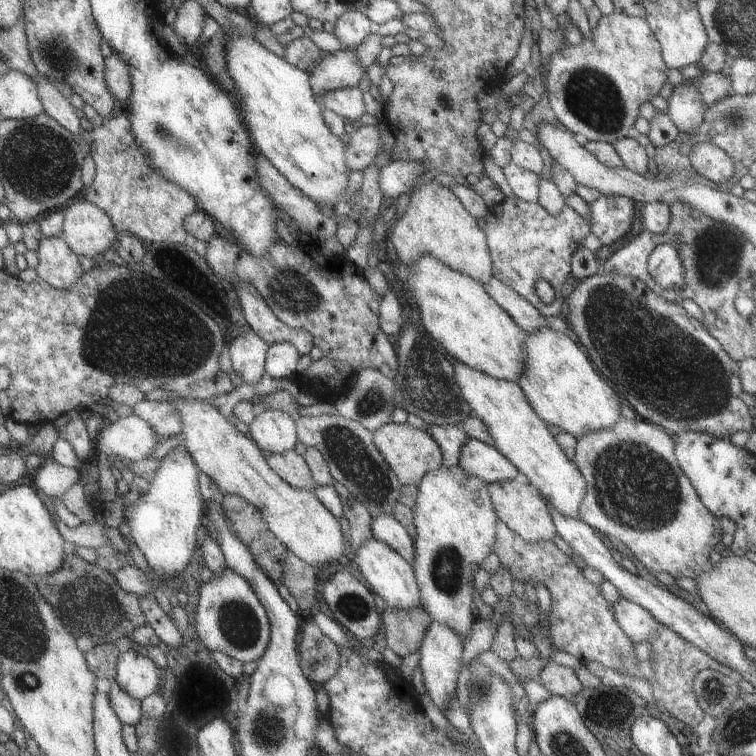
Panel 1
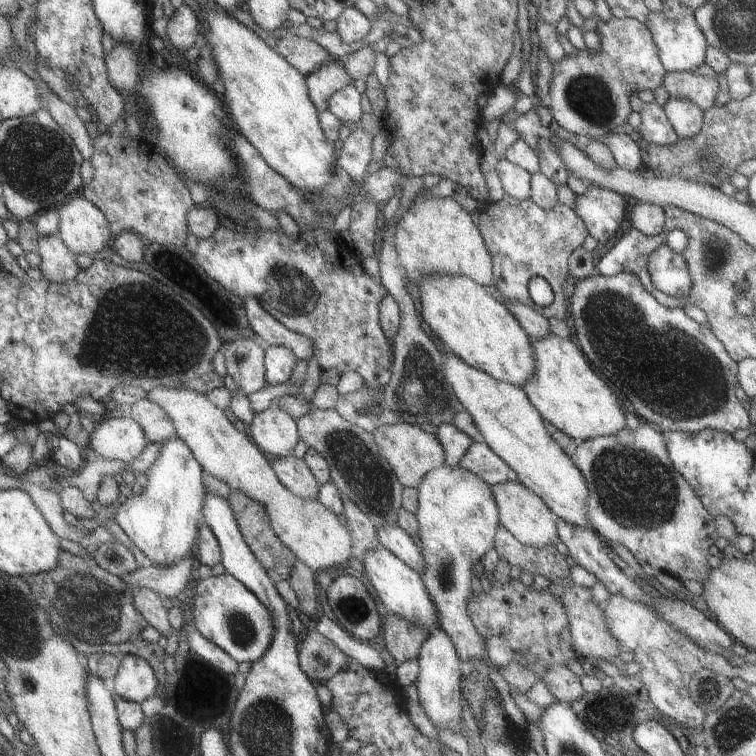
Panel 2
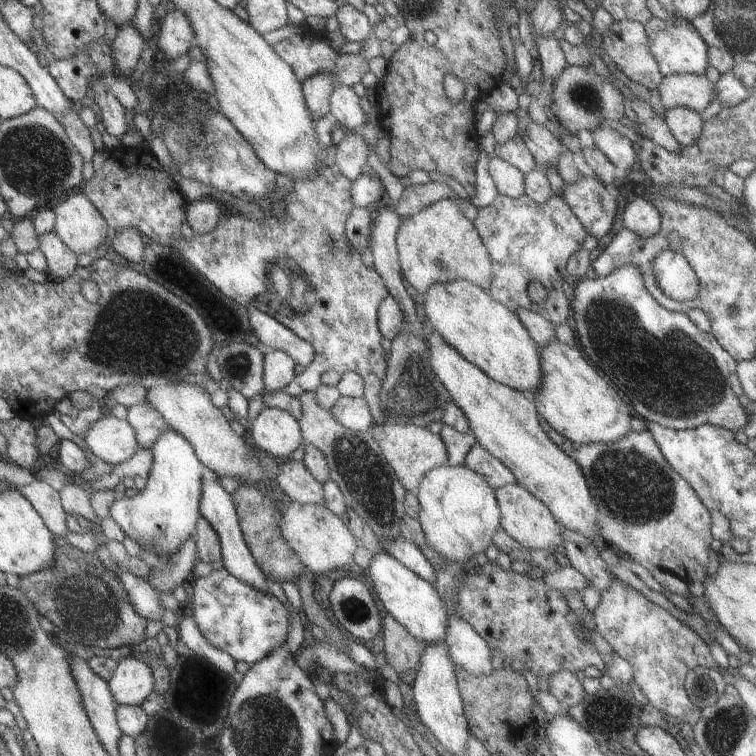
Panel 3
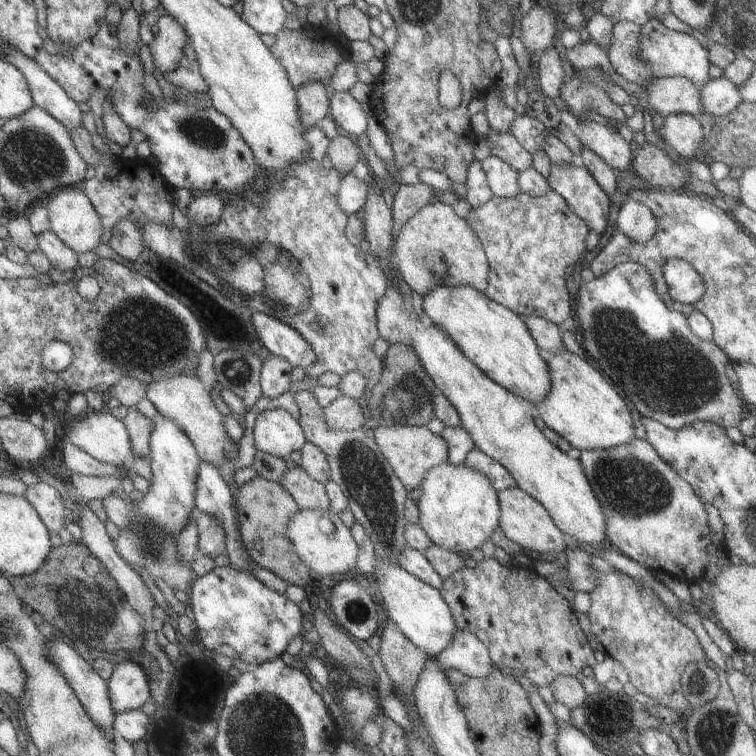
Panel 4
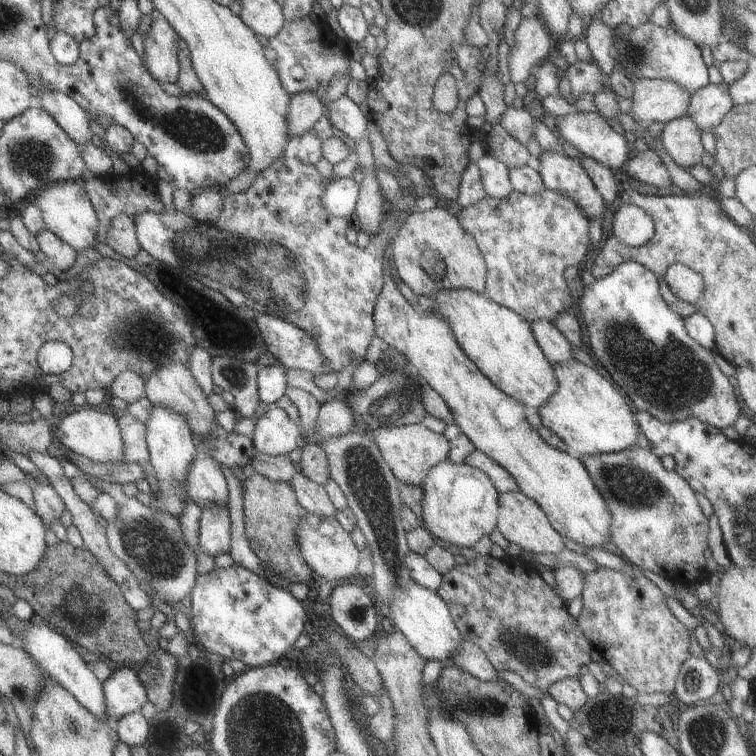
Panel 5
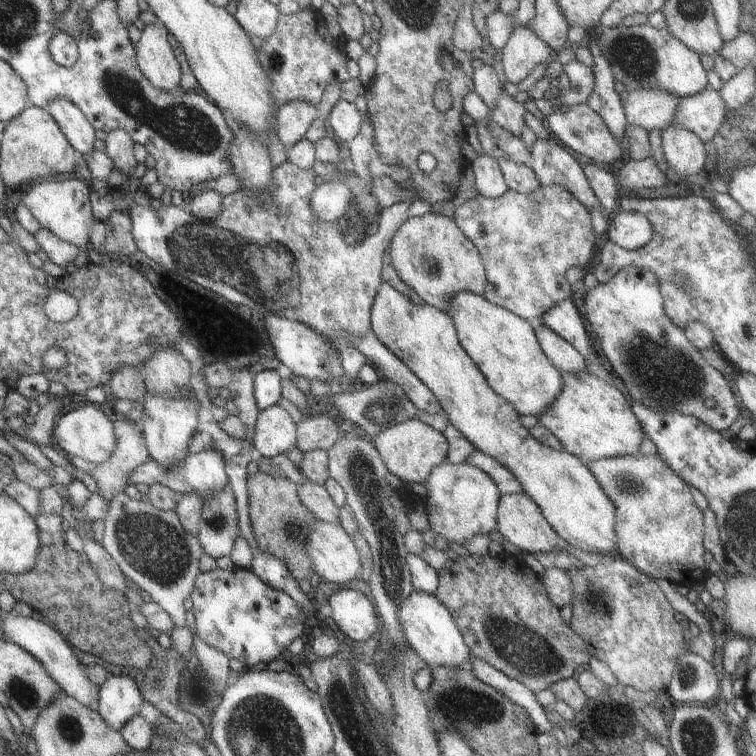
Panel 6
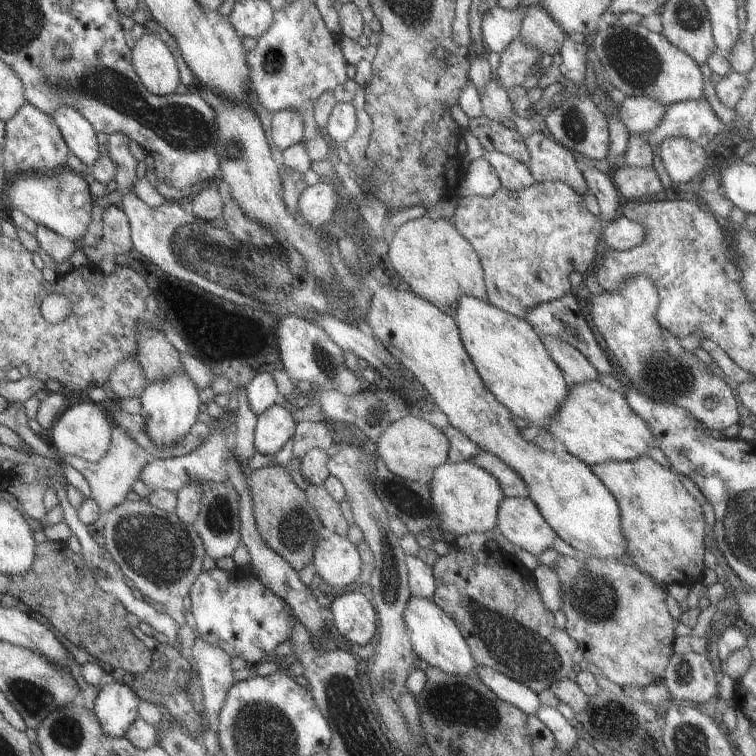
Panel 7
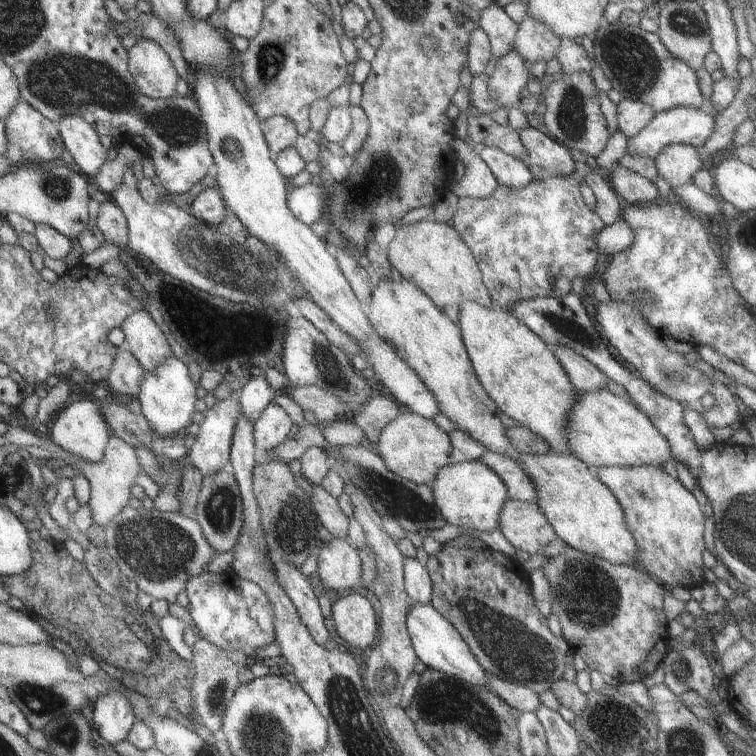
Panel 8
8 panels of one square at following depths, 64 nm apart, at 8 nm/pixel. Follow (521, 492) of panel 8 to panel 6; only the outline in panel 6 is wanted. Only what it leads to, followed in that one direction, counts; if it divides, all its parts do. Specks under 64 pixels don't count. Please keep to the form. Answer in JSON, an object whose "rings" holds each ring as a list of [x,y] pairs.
{"rings":[[[474,451],[465,460],[468,464],[483,470],[496,483],[501,495],[522,493],[522,485],[518,479],[495,458],[482,451]]]}

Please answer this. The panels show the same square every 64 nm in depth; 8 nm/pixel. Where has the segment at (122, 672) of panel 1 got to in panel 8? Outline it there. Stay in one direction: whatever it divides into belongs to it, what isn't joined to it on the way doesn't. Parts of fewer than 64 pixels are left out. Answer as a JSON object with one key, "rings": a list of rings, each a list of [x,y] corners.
{"rings":[[[118,691],[100,695],[94,702],[93,728],[108,744],[123,741],[137,721],[131,702]]]}

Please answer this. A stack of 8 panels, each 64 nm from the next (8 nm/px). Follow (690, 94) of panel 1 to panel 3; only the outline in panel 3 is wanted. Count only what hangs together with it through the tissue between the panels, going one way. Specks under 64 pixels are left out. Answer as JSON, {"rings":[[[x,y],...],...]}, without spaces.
{"rings":[[[672,107],[665,110],[664,118],[673,137],[680,146],[691,145],[698,140],[703,121],[701,113],[688,107]]]}

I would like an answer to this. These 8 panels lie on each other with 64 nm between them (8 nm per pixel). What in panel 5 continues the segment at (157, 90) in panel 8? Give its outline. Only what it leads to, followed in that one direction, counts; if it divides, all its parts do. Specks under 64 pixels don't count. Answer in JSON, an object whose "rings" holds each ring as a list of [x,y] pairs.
{"rings":[[[163,18],[153,20],[148,36],[143,40],[146,51],[145,68],[158,82],[173,82],[179,76],[180,35]]]}

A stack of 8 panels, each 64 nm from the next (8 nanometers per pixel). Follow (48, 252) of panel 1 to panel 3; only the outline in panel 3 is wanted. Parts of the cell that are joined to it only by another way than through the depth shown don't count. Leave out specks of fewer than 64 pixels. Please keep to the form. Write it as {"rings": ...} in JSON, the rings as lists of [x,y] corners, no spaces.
{"rings":[[[54,231],[38,237],[39,249],[46,257],[48,266],[47,274],[53,274],[58,278],[68,278],[74,274],[77,263],[77,254],[73,253],[57,236]]]}

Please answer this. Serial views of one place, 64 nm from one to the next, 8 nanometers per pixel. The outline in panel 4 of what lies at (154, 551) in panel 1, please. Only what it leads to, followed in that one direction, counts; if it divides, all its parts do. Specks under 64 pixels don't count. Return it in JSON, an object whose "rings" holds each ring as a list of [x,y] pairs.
{"rings":[[[160,413],[153,418],[153,431],[149,442],[149,457],[151,458],[151,480],[148,492],[142,500],[132,503],[117,494],[110,493],[102,500],[111,520],[120,529],[126,529],[136,518],[155,525],[164,535],[174,537],[190,522],[195,510],[195,496],[197,491],[197,476],[200,460],[196,447],[188,435],[175,422]]]}

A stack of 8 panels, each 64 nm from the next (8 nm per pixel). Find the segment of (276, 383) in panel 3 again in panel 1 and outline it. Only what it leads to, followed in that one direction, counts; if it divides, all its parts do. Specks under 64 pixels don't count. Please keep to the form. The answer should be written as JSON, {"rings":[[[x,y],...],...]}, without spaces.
{"rings":[[[289,342],[271,344],[265,358],[265,372],[272,378],[288,378],[296,372],[301,356]]]}

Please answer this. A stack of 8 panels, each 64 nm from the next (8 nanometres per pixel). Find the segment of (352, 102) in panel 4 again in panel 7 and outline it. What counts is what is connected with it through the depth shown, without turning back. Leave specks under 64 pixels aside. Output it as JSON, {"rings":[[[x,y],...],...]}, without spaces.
{"rings":[[[336,103],[325,124],[326,138],[338,144],[348,140],[357,127],[357,112],[352,103]]]}

